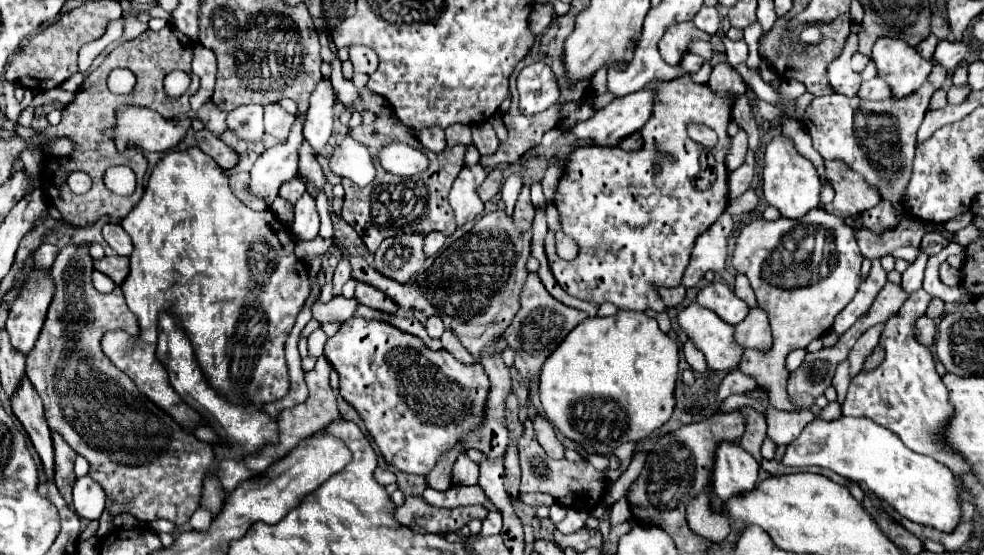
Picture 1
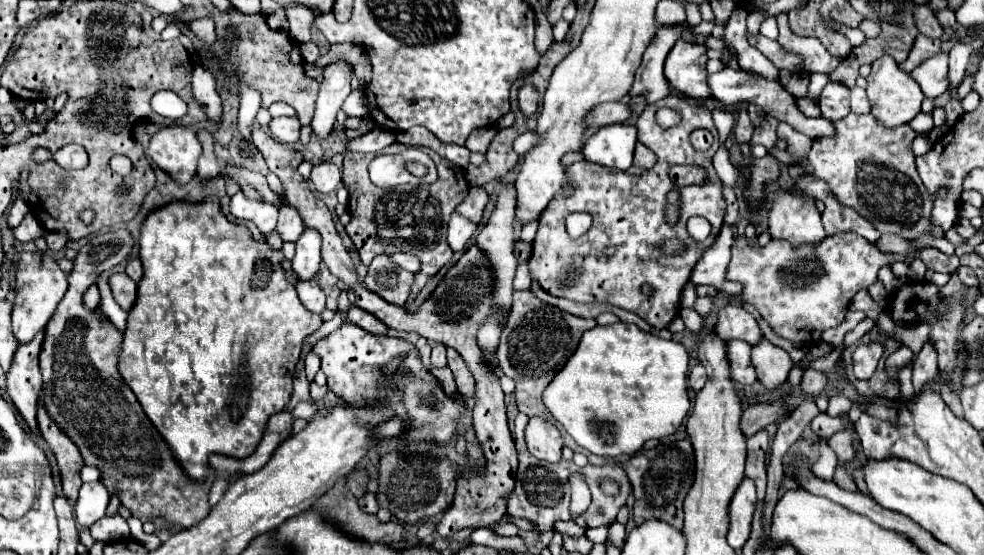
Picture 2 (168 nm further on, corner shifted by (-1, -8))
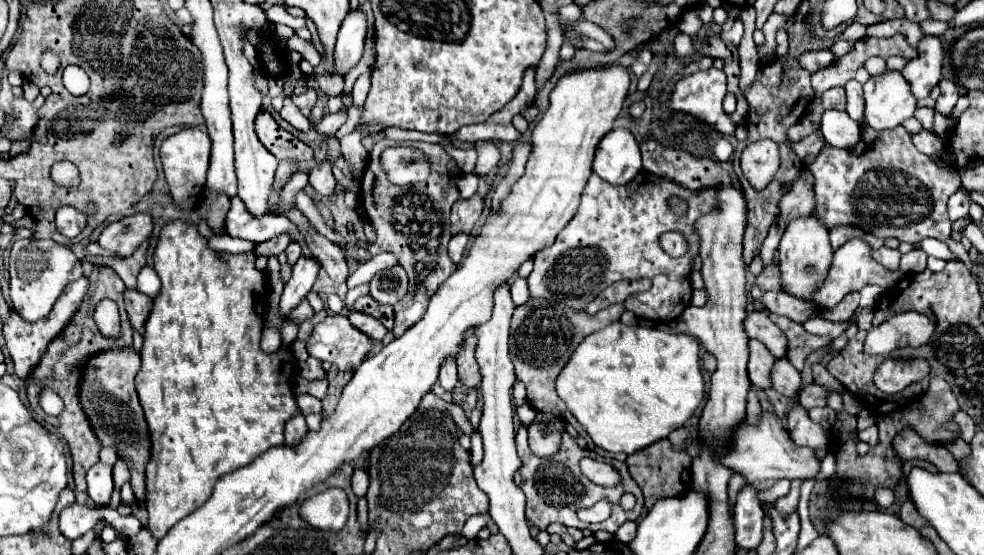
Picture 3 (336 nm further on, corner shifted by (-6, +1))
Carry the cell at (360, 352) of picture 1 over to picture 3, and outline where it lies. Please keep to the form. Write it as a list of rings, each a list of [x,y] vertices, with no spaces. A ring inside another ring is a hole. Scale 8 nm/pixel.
[[[332,313],[314,325],[306,341],[306,351],[312,357],[330,361],[340,369],[358,367],[370,347],[372,341],[362,331],[356,331],[356,327],[348,323],[348,317]]]

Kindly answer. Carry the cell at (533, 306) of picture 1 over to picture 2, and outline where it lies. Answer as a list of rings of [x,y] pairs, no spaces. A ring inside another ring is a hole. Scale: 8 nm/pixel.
[[[529,288],[513,290],[513,308],[507,328],[503,328],[501,334],[497,360],[503,374],[515,380],[515,396],[517,396],[519,412],[525,412],[527,416],[541,416],[557,424],[555,418],[551,418],[547,406],[543,404],[541,394],[547,388],[547,384],[553,380],[553,376],[571,358],[583,332],[593,326],[597,326],[595,320],[585,320],[573,314],[565,314],[563,310],[541,302]]]

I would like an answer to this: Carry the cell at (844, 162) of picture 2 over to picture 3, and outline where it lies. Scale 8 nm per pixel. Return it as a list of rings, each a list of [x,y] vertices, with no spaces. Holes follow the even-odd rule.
[[[900,125],[888,131],[872,131],[870,127],[862,127],[862,139],[852,149],[822,149],[816,161],[810,165],[810,171],[816,179],[814,193],[816,193],[816,207],[814,213],[816,219],[830,231],[838,225],[852,225],[866,233],[872,233],[874,237],[888,239],[896,237],[898,241],[906,241],[912,245],[918,245],[926,237],[934,237],[938,241],[948,243],[952,225],[948,221],[948,197],[958,191],[960,187],[960,175],[952,169],[940,169],[934,165],[934,161],[920,153],[914,143],[912,135]]]

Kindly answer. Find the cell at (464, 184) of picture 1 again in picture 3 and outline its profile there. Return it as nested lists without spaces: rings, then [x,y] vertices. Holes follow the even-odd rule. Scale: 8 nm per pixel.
[[[456,235],[456,237],[452,237],[450,239],[450,245],[448,245],[448,255],[450,255],[450,259],[452,259],[452,263],[460,263],[460,259],[462,259],[462,255],[464,255],[464,249],[466,249],[466,245],[468,245],[468,235]]]

